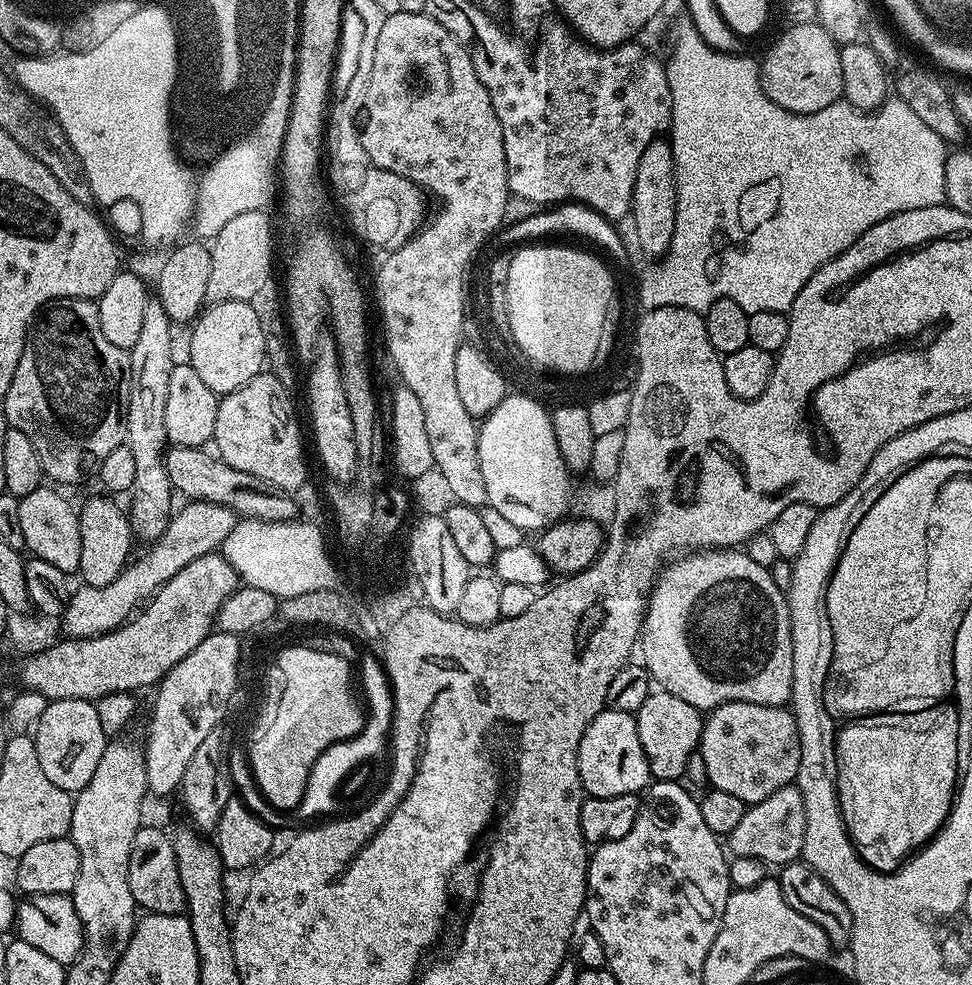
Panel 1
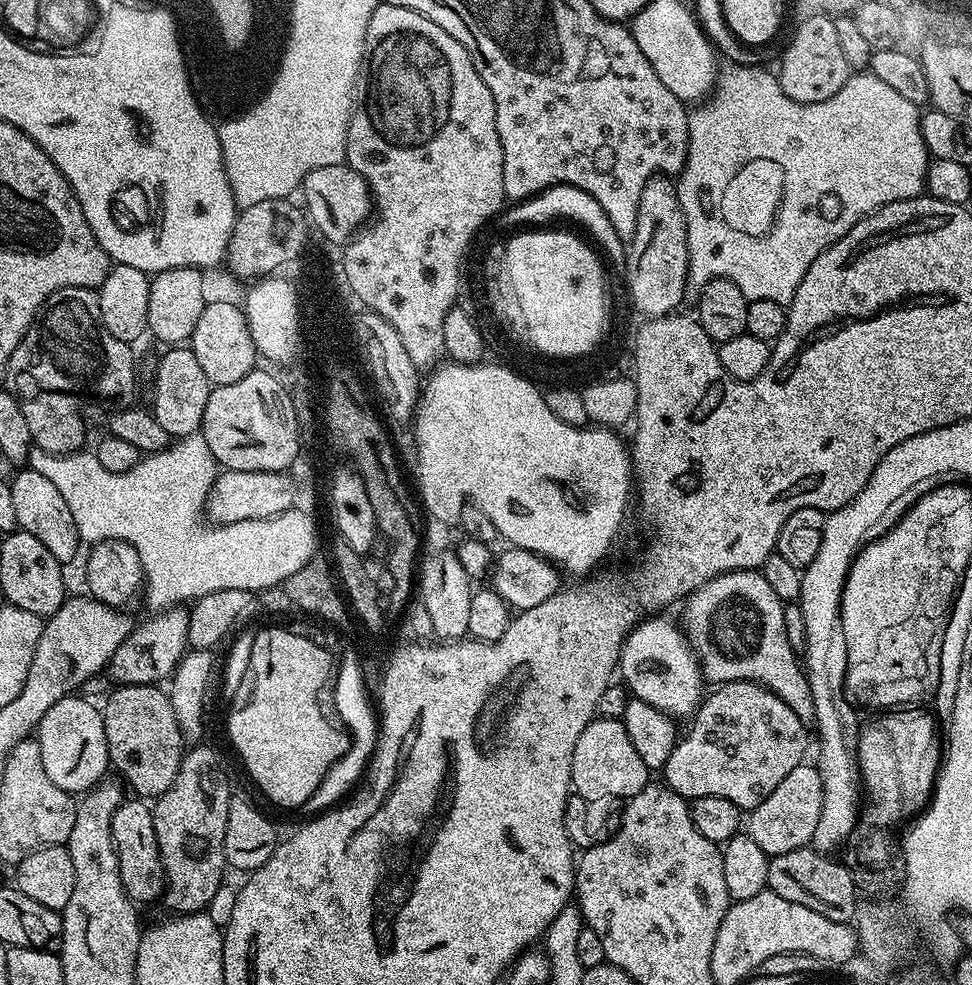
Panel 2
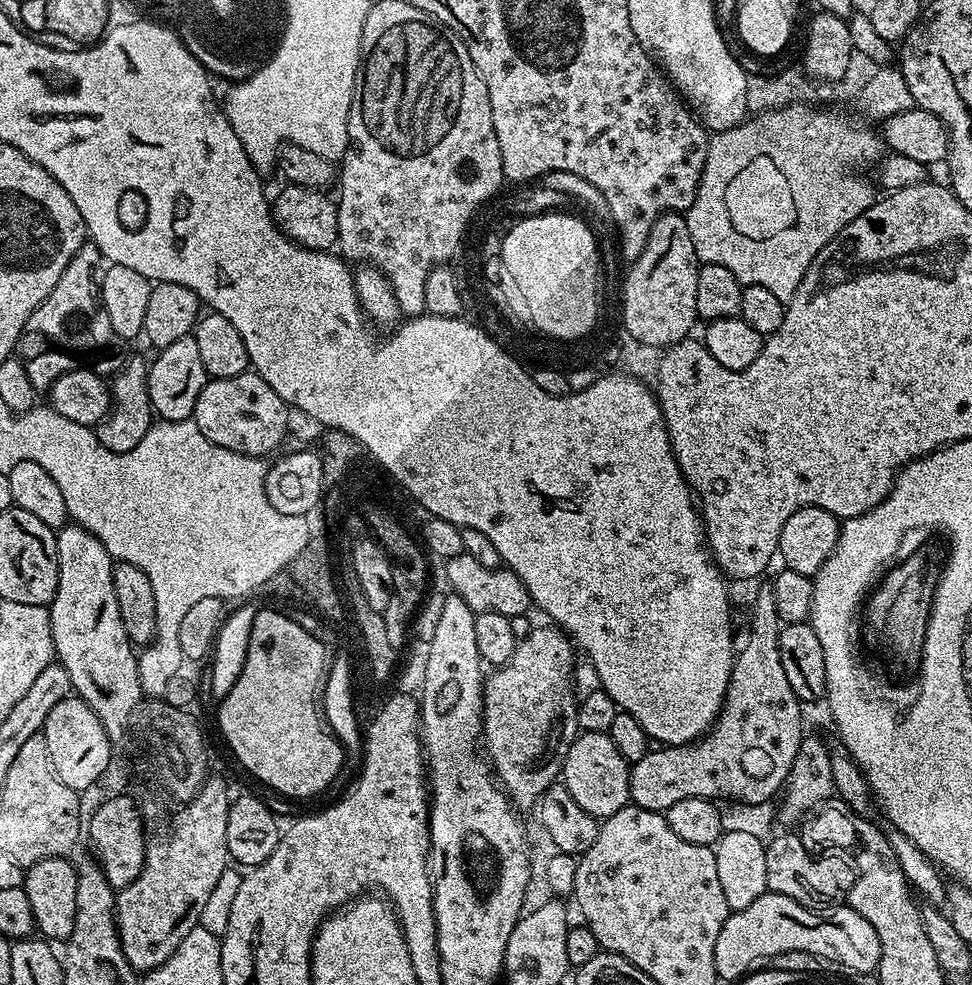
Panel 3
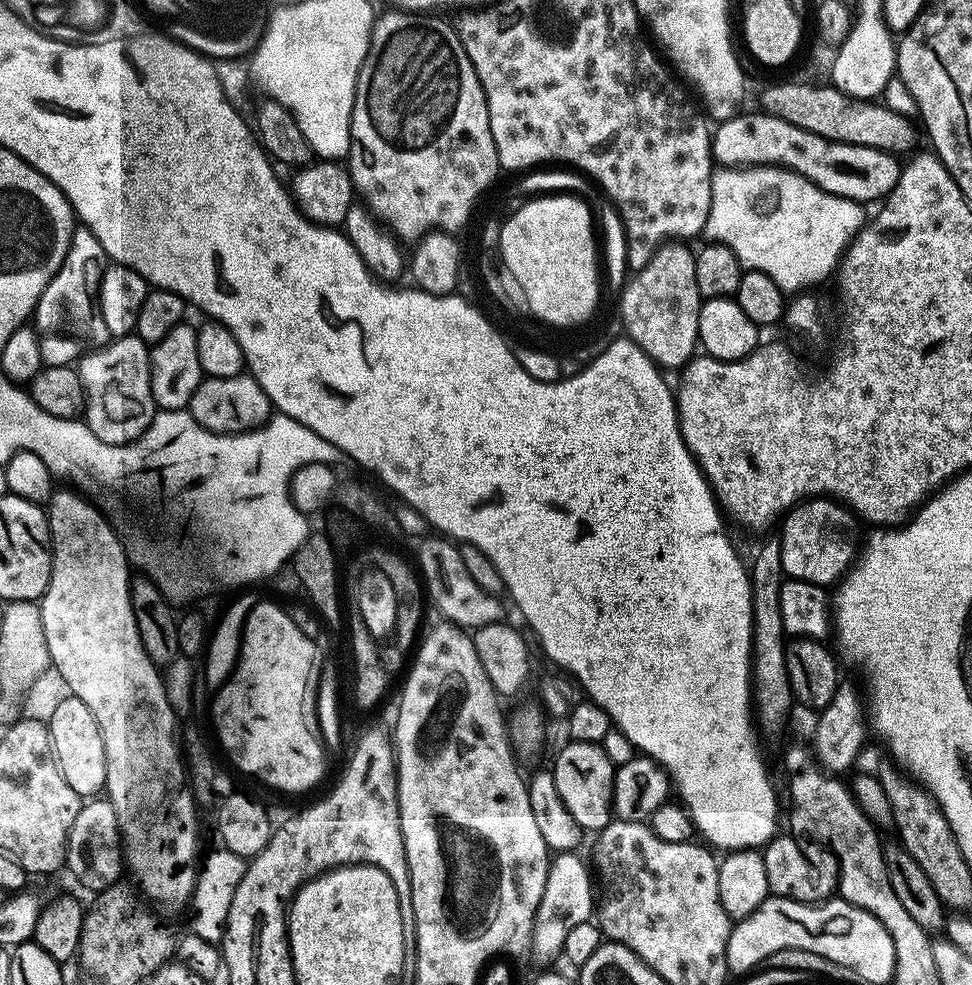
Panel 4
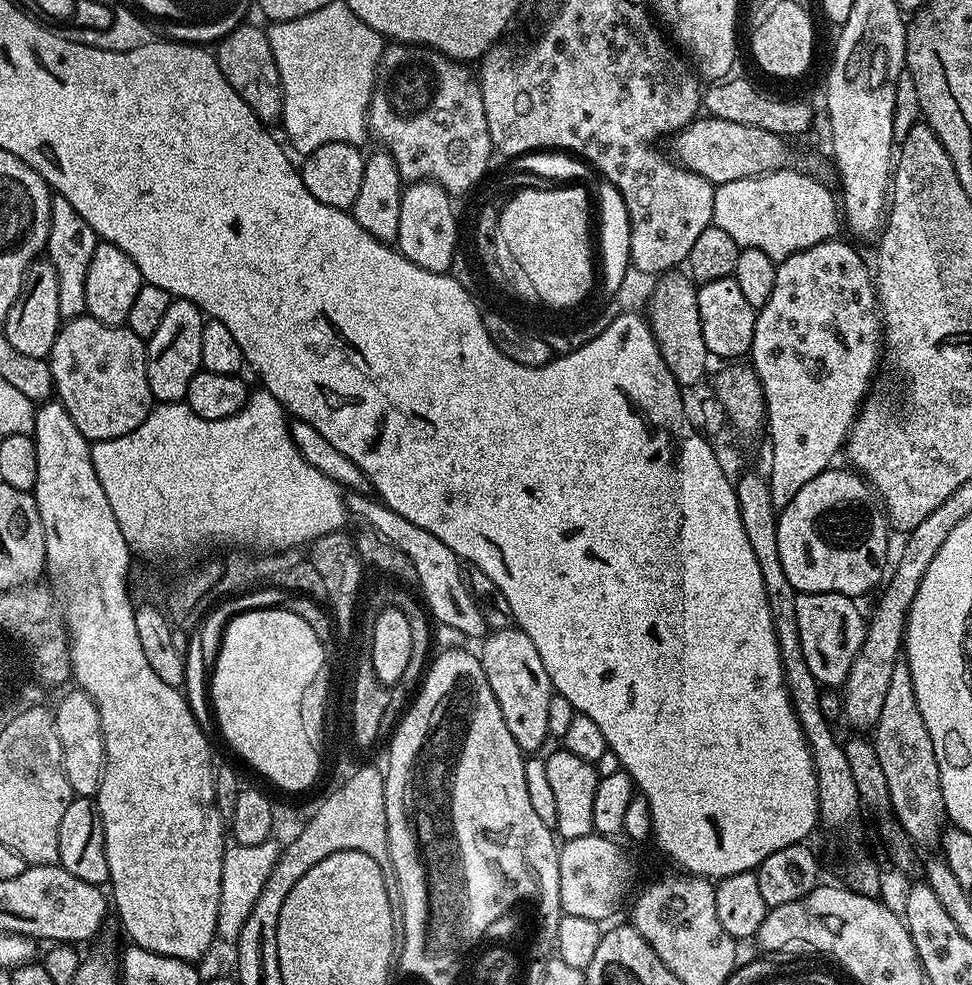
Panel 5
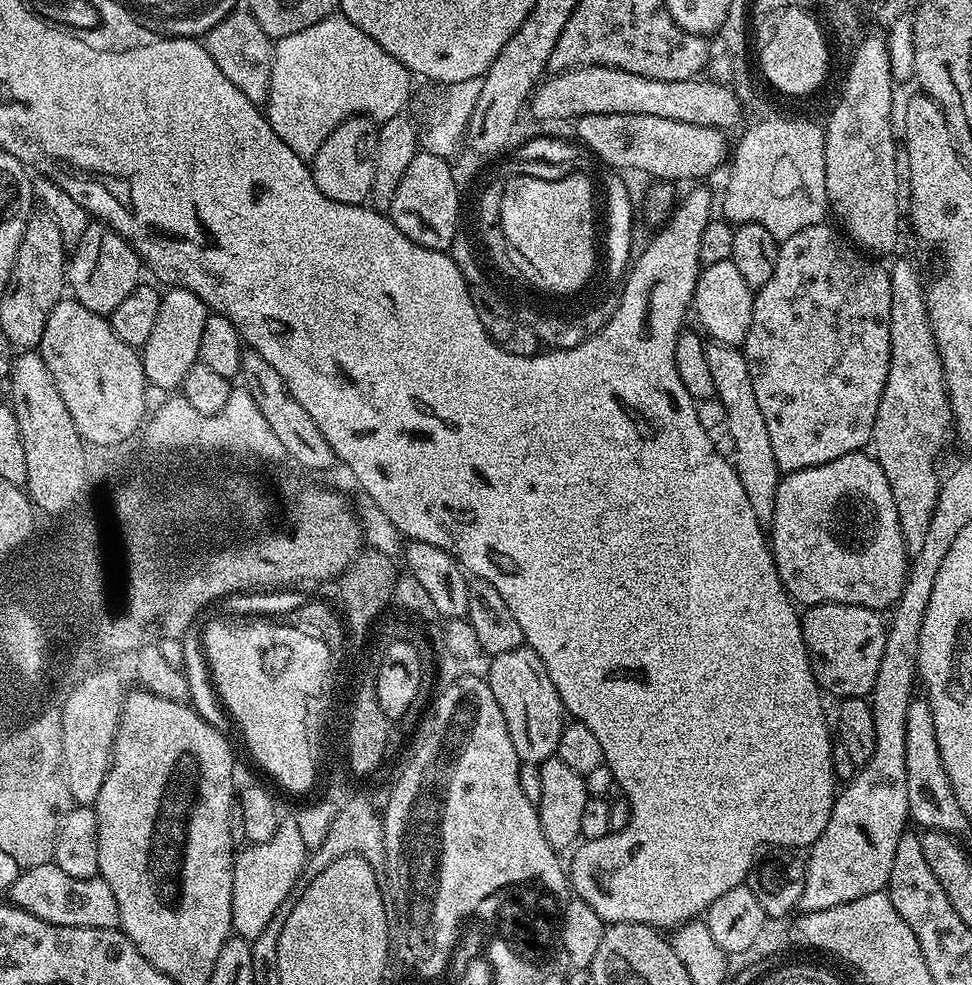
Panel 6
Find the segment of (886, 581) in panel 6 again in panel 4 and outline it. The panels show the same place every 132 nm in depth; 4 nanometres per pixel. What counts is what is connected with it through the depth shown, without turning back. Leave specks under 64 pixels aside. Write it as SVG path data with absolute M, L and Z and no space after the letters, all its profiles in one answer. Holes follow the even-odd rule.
M805 499L783 517L782 523L784 528L781 527L779 533L785 577L821 586L832 586L857 563L858 549L862 544L861 521L851 508L835 499Z

